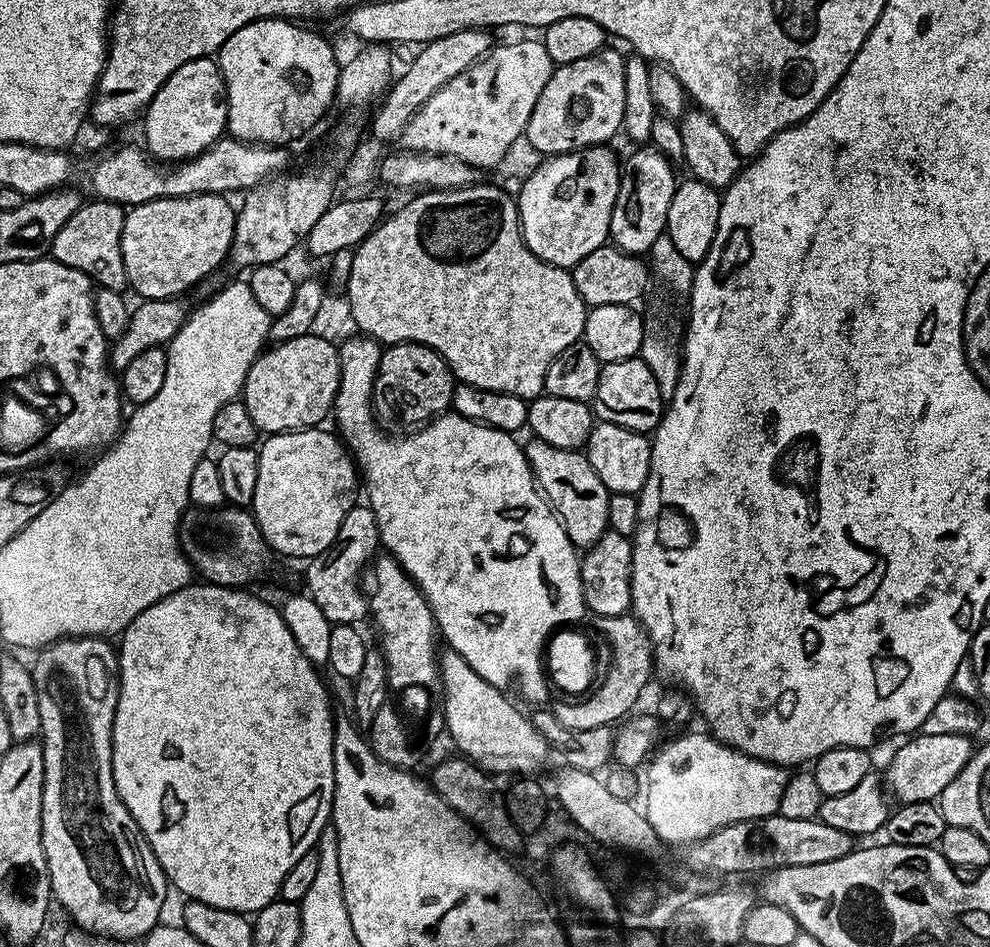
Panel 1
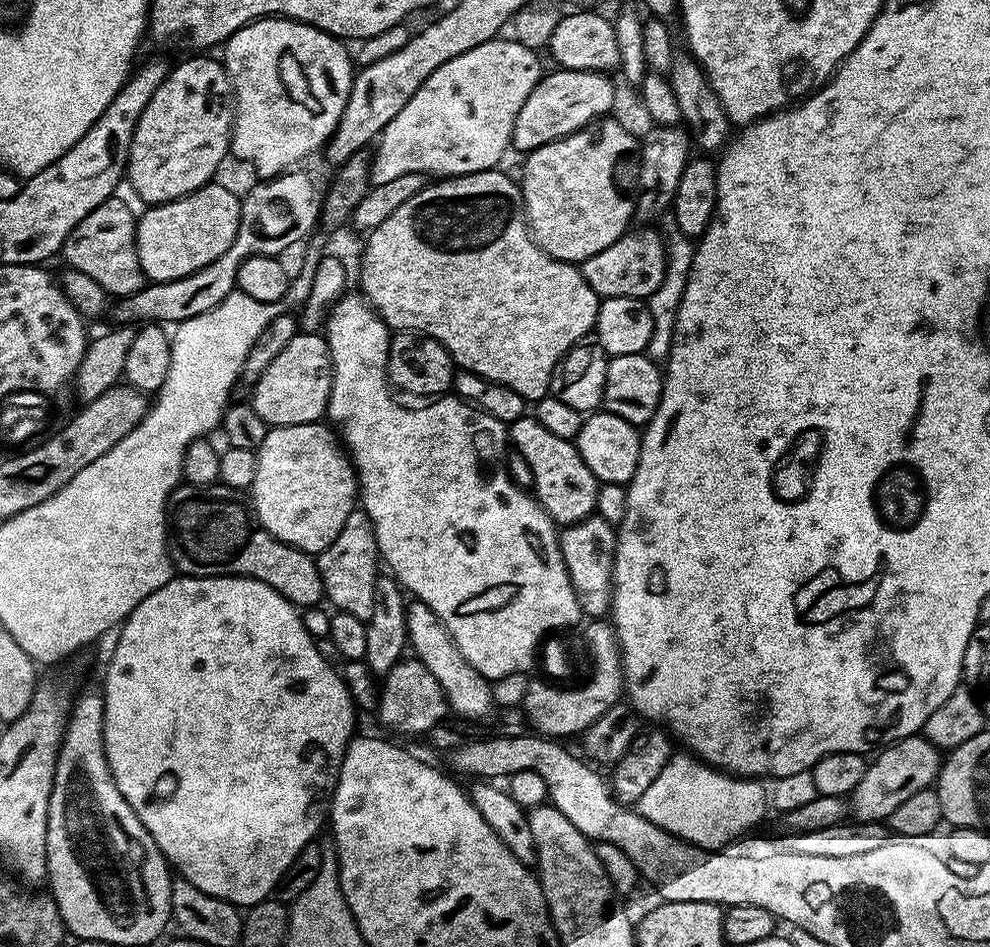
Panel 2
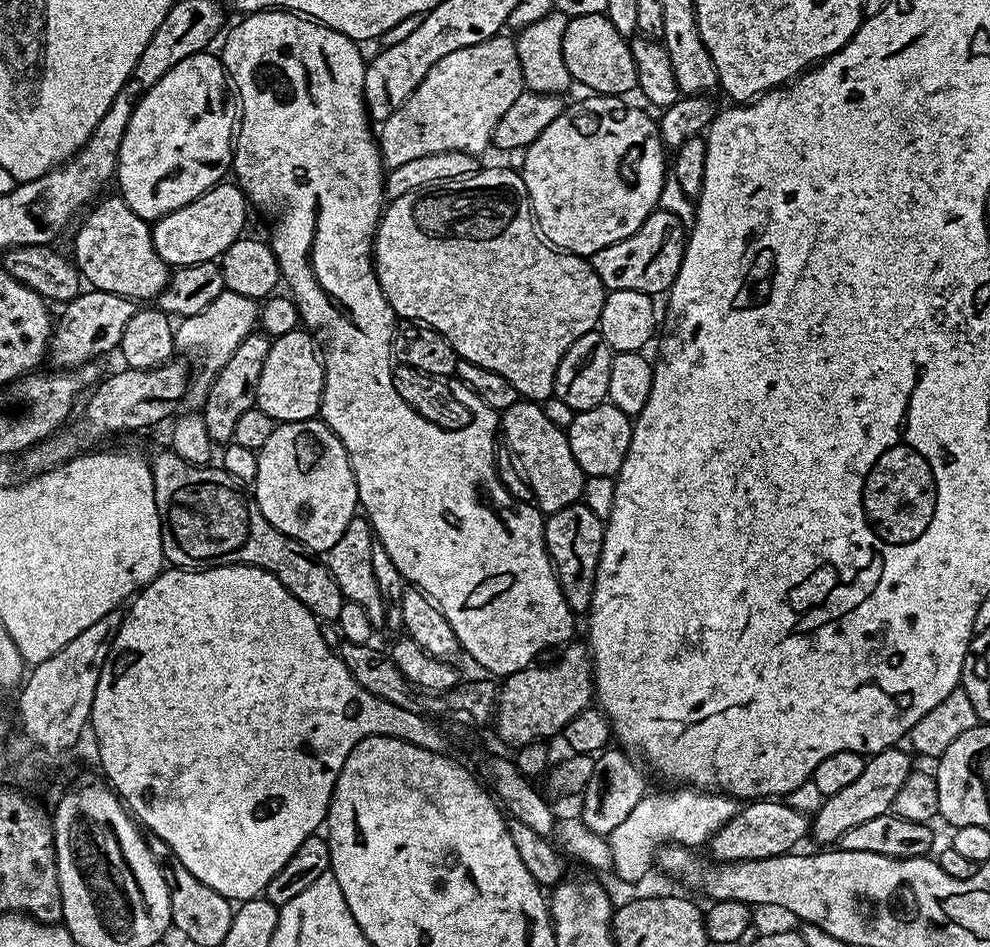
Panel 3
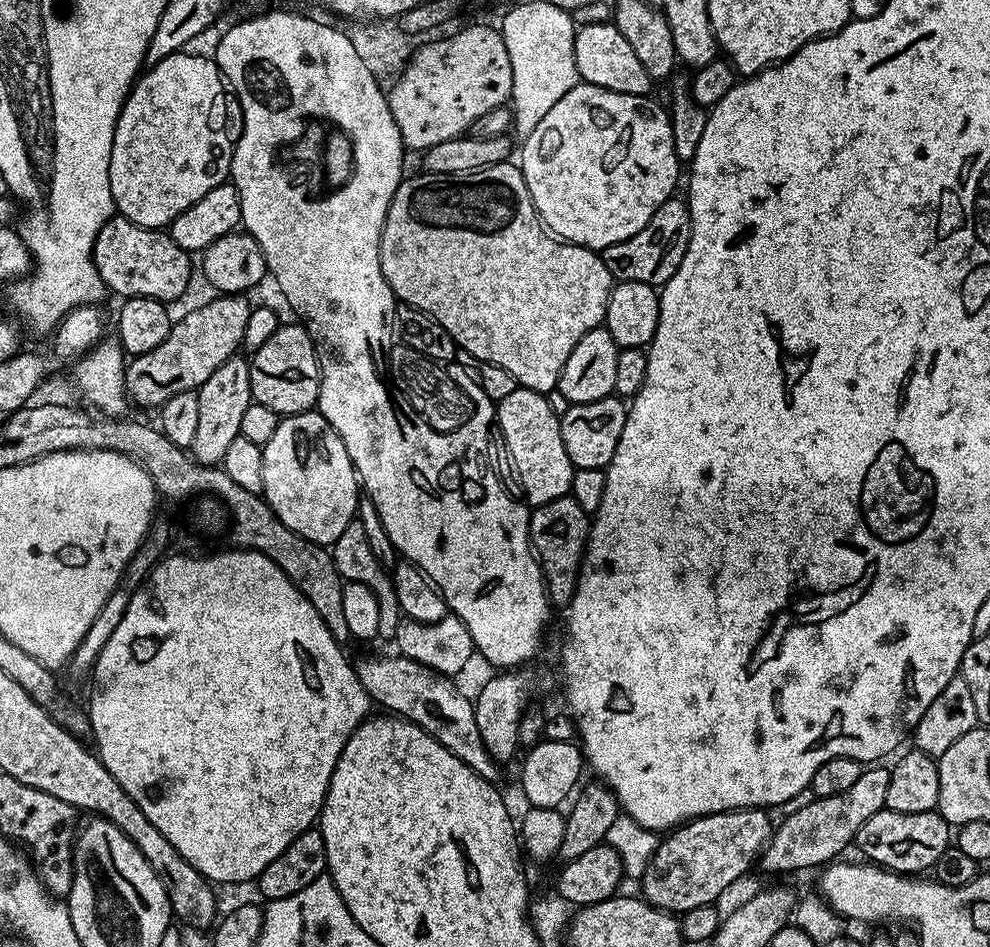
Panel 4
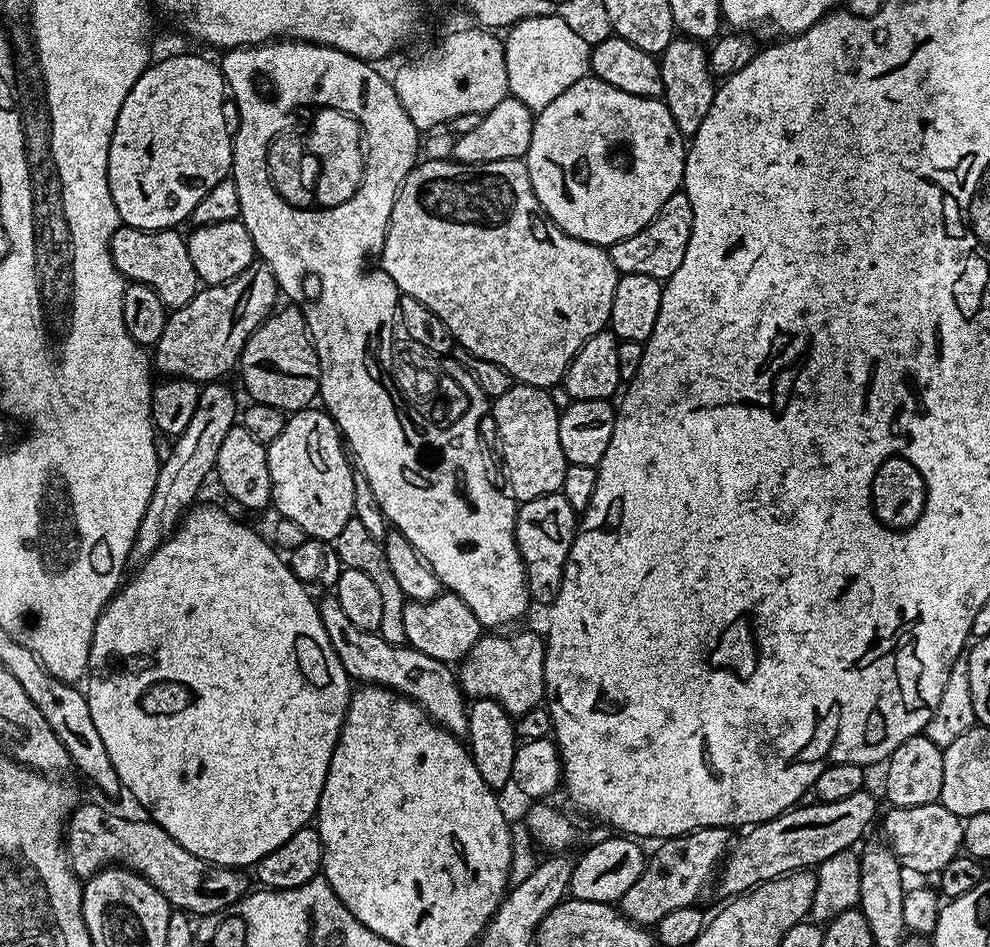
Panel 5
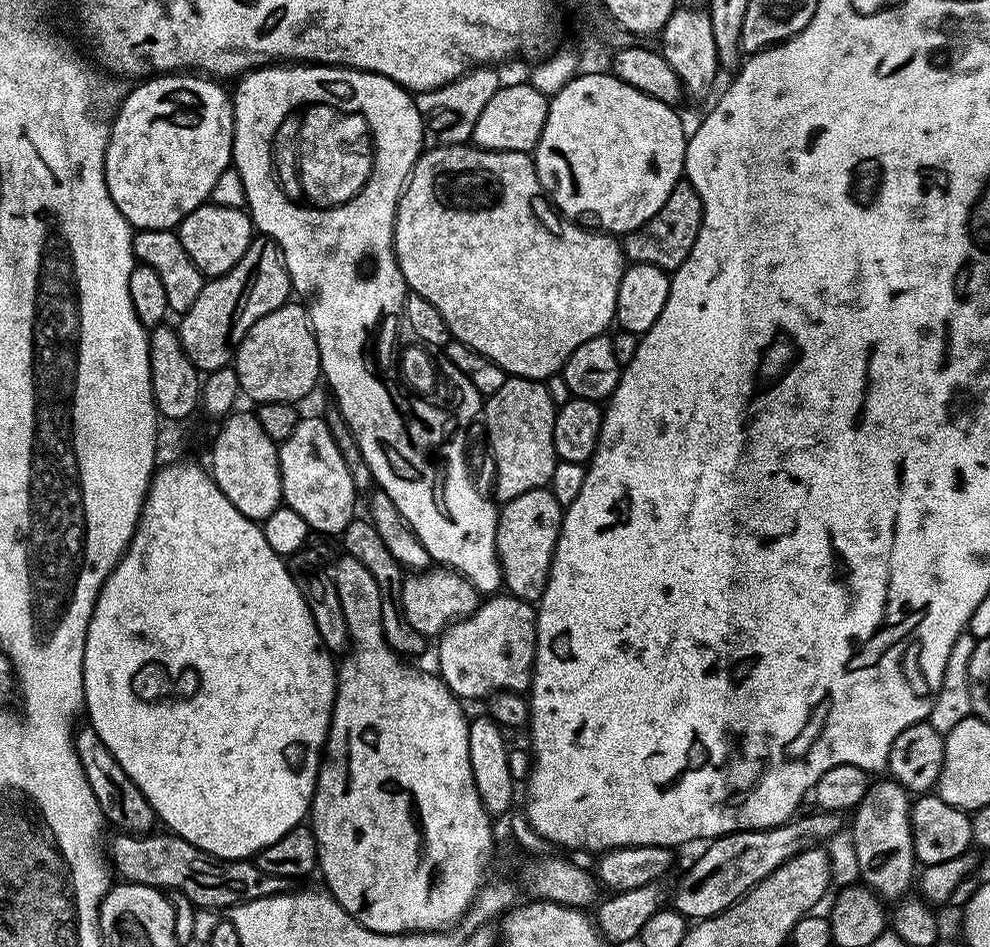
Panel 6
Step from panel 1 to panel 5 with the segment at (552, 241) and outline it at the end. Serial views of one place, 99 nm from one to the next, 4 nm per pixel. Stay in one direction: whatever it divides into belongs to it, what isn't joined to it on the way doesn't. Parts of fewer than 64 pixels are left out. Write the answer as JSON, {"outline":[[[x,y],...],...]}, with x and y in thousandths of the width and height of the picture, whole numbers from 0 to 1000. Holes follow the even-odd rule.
{"outline":[[[593,78],[586,86],[580,87],[574,95],[569,96],[551,115],[545,116],[540,124],[540,129],[541,132],[535,146],[535,158],[531,166],[535,196],[539,196],[539,205],[543,209],[546,220],[549,221],[551,228],[572,247],[576,247],[588,256],[617,260],[626,253],[644,247],[644,243],[652,241],[665,226],[665,222],[669,222],[669,213],[673,213],[673,209],[677,209],[677,205],[688,202],[691,193],[693,146],[685,137],[685,133],[670,105],[632,99],[632,95],[624,95],[624,91],[616,91],[616,87],[608,87],[604,81]]]}

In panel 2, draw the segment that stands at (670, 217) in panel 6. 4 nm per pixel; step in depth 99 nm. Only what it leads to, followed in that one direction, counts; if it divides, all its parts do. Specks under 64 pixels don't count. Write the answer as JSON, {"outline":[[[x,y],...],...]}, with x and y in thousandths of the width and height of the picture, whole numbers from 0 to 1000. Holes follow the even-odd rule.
{"outline":[[[662,240],[647,241],[651,241],[647,245],[641,243],[631,245],[624,251],[624,256],[612,260],[612,264],[604,264],[604,268],[592,272],[585,280],[587,289],[592,294],[592,298],[596,298],[596,306],[600,306],[602,313],[651,317],[669,301],[674,279],[671,250]]]}

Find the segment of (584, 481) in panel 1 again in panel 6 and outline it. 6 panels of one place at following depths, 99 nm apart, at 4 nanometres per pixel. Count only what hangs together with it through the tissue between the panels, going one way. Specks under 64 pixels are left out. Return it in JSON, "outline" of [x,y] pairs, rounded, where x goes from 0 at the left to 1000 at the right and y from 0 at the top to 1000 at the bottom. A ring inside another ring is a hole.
{"outline":[[[526,397],[510,400],[503,416],[487,427],[487,445],[493,451],[493,469],[501,485],[501,524],[505,530],[523,526],[531,517],[557,512],[564,485],[560,475],[560,441],[564,428],[554,415],[553,404]]]}

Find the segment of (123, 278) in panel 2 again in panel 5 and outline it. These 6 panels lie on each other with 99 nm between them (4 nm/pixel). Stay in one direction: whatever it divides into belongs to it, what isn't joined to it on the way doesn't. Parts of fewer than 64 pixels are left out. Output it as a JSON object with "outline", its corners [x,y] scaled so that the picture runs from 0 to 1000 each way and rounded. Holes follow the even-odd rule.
{"outline":[[[122,239],[111,256],[113,276],[126,297],[134,300],[146,300],[147,302],[152,302],[152,306],[156,306],[156,310],[160,310],[160,315],[164,315],[166,324],[171,327],[177,327],[188,323],[198,314],[199,307],[204,300],[200,294],[200,289],[196,285],[196,277],[192,277],[190,254],[185,248],[181,249],[180,246],[181,244],[173,241],[161,241],[153,245],[146,241]]]}

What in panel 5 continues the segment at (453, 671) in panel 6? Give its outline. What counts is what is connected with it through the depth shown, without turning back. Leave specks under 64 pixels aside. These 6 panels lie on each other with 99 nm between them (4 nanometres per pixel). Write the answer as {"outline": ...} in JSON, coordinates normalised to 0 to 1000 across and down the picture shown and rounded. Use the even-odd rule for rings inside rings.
{"outline":[[[517,667],[514,672],[505,669],[486,671],[484,678],[473,687],[463,705],[465,725],[473,737],[498,739],[503,741],[518,758],[523,758],[535,750],[546,747],[551,742],[549,733],[549,682],[551,677],[541,667]]]}

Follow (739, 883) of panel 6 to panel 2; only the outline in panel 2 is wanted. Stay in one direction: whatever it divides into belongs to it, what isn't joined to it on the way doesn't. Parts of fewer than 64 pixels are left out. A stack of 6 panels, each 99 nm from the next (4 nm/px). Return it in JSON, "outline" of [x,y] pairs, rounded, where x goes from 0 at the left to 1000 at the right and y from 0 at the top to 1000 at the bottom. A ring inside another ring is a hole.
{"outline":[[[932,775],[916,777],[910,781],[904,781],[902,786],[890,789],[884,795],[885,804],[878,806],[871,817],[871,826],[867,826],[867,830],[863,830],[859,842],[859,857],[861,857],[866,867],[871,870],[883,870],[886,868],[896,867],[899,860],[903,860],[903,855],[907,855],[907,851],[911,851],[911,847],[915,847],[915,843],[925,838],[927,834],[939,832],[944,829],[952,806],[951,791],[944,790],[942,786],[933,778]]]}

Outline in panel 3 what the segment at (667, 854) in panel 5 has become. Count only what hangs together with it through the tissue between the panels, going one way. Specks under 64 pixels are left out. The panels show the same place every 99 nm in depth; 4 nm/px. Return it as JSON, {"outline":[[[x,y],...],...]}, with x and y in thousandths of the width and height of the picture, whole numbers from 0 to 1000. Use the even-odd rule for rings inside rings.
{"outline":[[[773,843],[753,848],[728,874],[719,880],[718,907],[729,912],[740,912],[797,903],[803,897],[800,894],[810,890],[812,883],[814,887],[817,882],[818,862],[817,859],[807,857],[792,848],[796,847],[788,843]]]}

